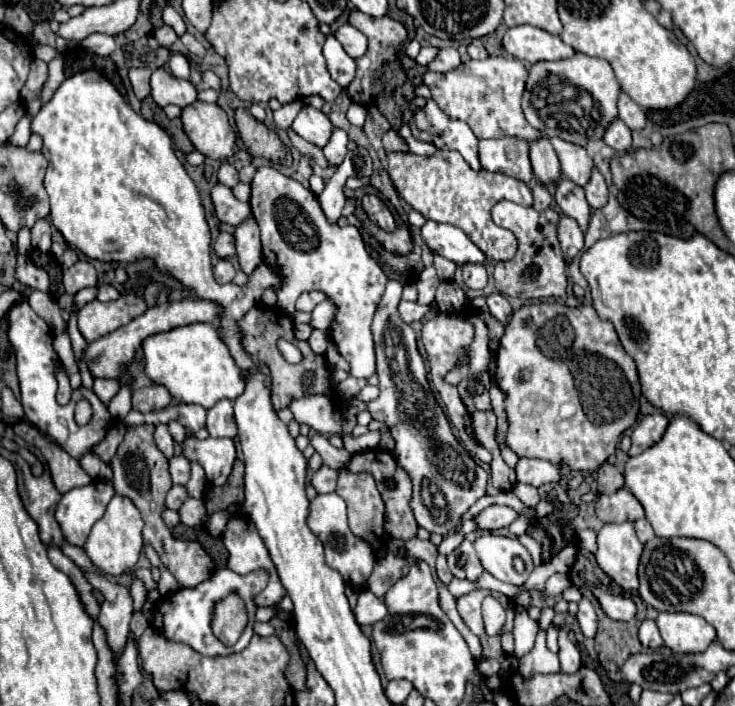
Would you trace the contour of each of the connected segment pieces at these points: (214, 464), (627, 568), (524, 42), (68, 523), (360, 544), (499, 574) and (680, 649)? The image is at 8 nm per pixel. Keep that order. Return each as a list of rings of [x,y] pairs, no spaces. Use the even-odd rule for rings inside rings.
[[[188,435],[184,439],[182,455],[188,461],[196,461],[202,465],[206,471],[206,477],[212,485],[224,485],[230,471],[232,463],[236,459],[236,447],[232,439],[214,439],[208,437],[204,441],[196,439],[194,435]]]
[[[630,521],[606,523],[596,537],[596,563],[602,571],[614,579],[622,589],[638,589],[638,561],[642,555],[642,543],[634,533]]]
[[[516,25],[504,33],[502,47],[506,53],[520,61],[538,63],[538,61],[558,61],[572,57],[576,51],[566,45],[558,35],[552,35],[544,29],[532,25]]]
[[[92,481],[62,495],[54,517],[68,543],[82,547],[92,525],[104,515],[106,505],[114,497],[114,489],[106,481]]]
[[[328,493],[328,495],[316,495],[310,501],[310,509],[308,509],[308,527],[310,531],[322,541],[324,545],[324,557],[328,567],[336,569],[342,579],[356,587],[362,589],[368,575],[372,573],[374,567],[374,551],[372,547],[368,547],[368,543],[364,543],[364,539],[356,539],[356,535],[352,535],[350,527],[348,527],[348,519],[346,519],[346,503],[340,495],[336,493]]]
[[[484,533],[472,545],[482,561],[482,567],[504,583],[522,585],[534,569],[528,549],[516,537],[502,537],[502,535]],[[514,557],[520,557],[524,561],[524,565],[526,565],[524,573],[518,573],[514,569],[514,563],[512,563]]]
[[[660,613],[656,617],[656,625],[660,627],[664,645],[674,653],[702,653],[716,639],[716,629],[700,615],[692,613]]]

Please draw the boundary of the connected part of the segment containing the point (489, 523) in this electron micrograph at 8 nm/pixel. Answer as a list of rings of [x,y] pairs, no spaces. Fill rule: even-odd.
[[[490,505],[490,507],[482,509],[478,515],[474,515],[474,521],[476,521],[478,529],[494,531],[494,529],[508,527],[516,517],[518,517],[518,513],[514,509],[510,509],[510,507]]]

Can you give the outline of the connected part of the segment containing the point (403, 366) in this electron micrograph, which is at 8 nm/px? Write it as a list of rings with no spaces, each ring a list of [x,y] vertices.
[[[388,281],[386,293],[372,323],[380,395],[370,401],[366,409],[370,411],[372,419],[388,425],[396,441],[394,459],[412,479],[410,507],[416,523],[430,533],[448,535],[460,527],[462,513],[466,513],[480,497],[486,495],[488,473],[476,465],[476,461],[460,445],[442,407],[436,403],[436,397],[428,385],[426,365],[416,349],[414,331],[400,319],[400,297],[402,283]]]

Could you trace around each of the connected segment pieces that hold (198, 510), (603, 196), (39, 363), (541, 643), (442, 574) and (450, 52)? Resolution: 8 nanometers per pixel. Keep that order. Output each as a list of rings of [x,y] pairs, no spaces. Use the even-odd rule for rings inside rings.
[[[186,499],[178,509],[178,515],[180,523],[188,527],[200,527],[208,519],[208,511],[204,507],[204,501],[200,499]]]
[[[594,167],[590,181],[584,185],[584,193],[586,193],[586,201],[592,209],[600,209],[606,205],[608,201],[608,189],[606,189],[606,181],[600,175],[600,171]]]
[[[18,301],[12,305],[12,309],[8,311],[8,341],[14,347],[16,353],[16,375],[20,381],[20,391],[22,391],[22,407],[24,407],[24,415],[26,419],[36,425],[42,433],[50,435],[64,451],[68,451],[70,455],[82,457],[86,455],[92,445],[96,445],[98,441],[102,441],[108,433],[108,427],[112,423],[112,417],[106,409],[104,403],[100,403],[100,399],[94,395],[94,391],[80,387],[78,391],[72,393],[72,399],[68,405],[58,405],[56,403],[56,377],[54,377],[54,365],[56,365],[56,351],[52,347],[52,331],[50,327],[44,323],[44,319],[40,319],[32,307],[28,305],[28,301]],[[80,399],[86,399],[92,405],[92,419],[80,427],[74,421],[74,407]]]
[[[538,631],[536,635],[536,643],[532,647],[532,651],[528,651],[528,655],[520,657],[520,667],[518,671],[524,677],[532,677],[534,673],[558,673],[560,671],[560,663],[558,663],[558,655],[548,651],[546,647],[546,631]]]
[[[438,555],[438,561],[436,561],[436,575],[438,575],[438,579],[442,581],[442,583],[450,583],[450,579],[452,579],[452,573],[450,573],[450,569],[448,569],[448,565],[446,565],[446,555]]]
[[[442,47],[442,49],[438,51],[436,59],[430,61],[426,67],[428,67],[430,71],[442,71],[442,73],[446,73],[446,71],[456,69],[458,65],[460,65],[460,55],[458,55],[458,51],[456,51],[454,47]]]

